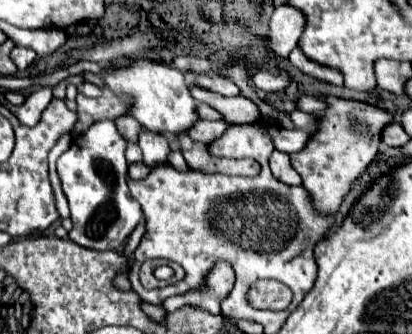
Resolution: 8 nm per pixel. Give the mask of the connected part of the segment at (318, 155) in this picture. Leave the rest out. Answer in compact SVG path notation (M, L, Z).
M325 97L325 101L329 107L321 113L319 127L313 131L305 149L291 153L291 165L301 175L303 187L307 189L315 211L333 215L351 183L375 159L381 143L381 129L391 123L393 117L379 107L359 101L345 101L337 97Z

